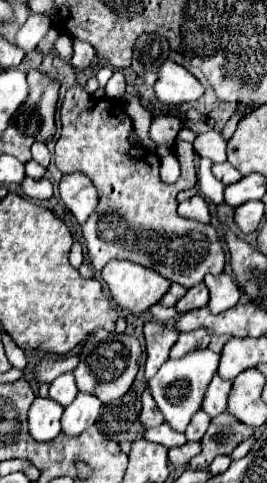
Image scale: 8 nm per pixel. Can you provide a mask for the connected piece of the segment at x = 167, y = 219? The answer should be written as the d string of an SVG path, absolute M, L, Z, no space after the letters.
M82 85L70 87L60 109L62 133L56 141L54 155L56 167L62 173L84 173L98 189L98 207L82 225L92 267L100 271L108 261L122 259L122 247L126 247L126 253L130 255L128 261L154 269L168 281L188 289L202 283L206 273L222 273L226 257L216 229L212 225L182 219L176 213L176 193L196 185L192 143L176 143L176 149L180 149L182 175L174 185L166 185L158 175L160 161L156 153L128 143L132 121L126 115L124 105L112 103L122 103L122 99L94 99Z

